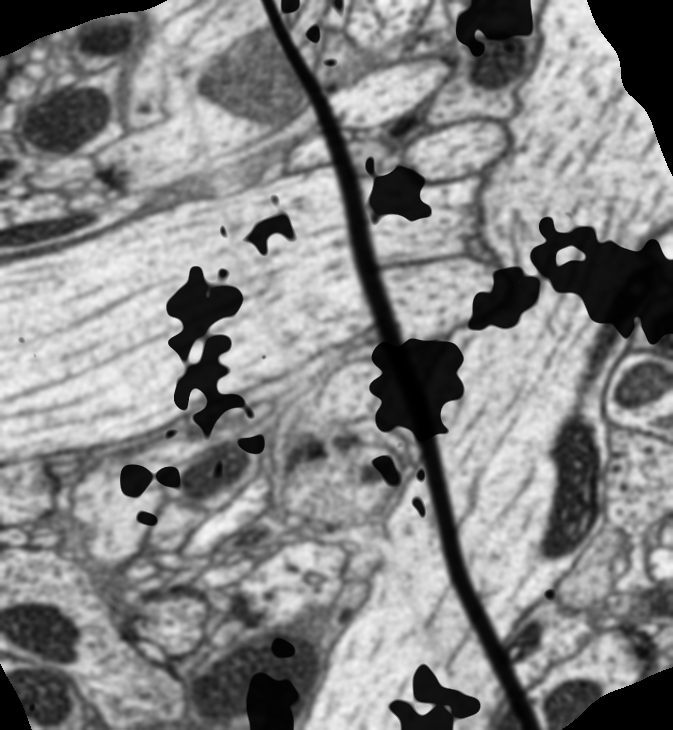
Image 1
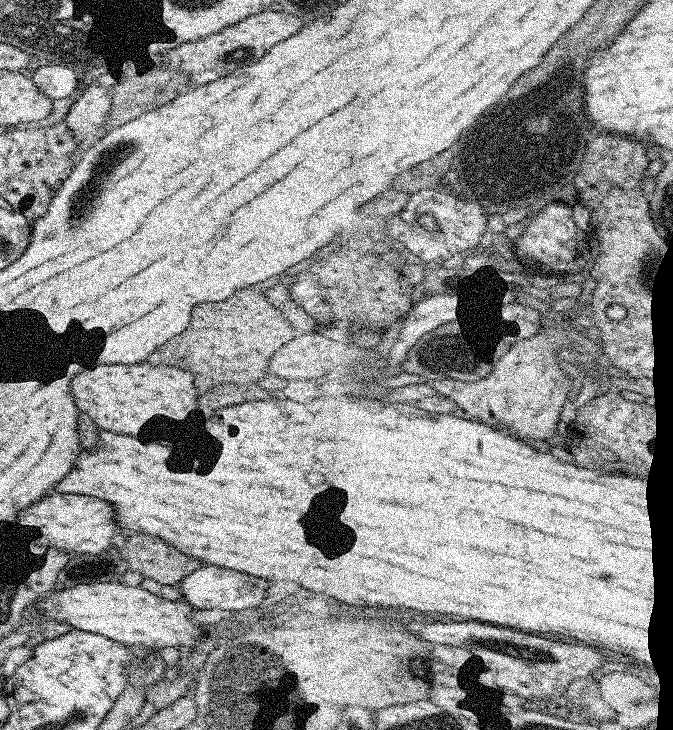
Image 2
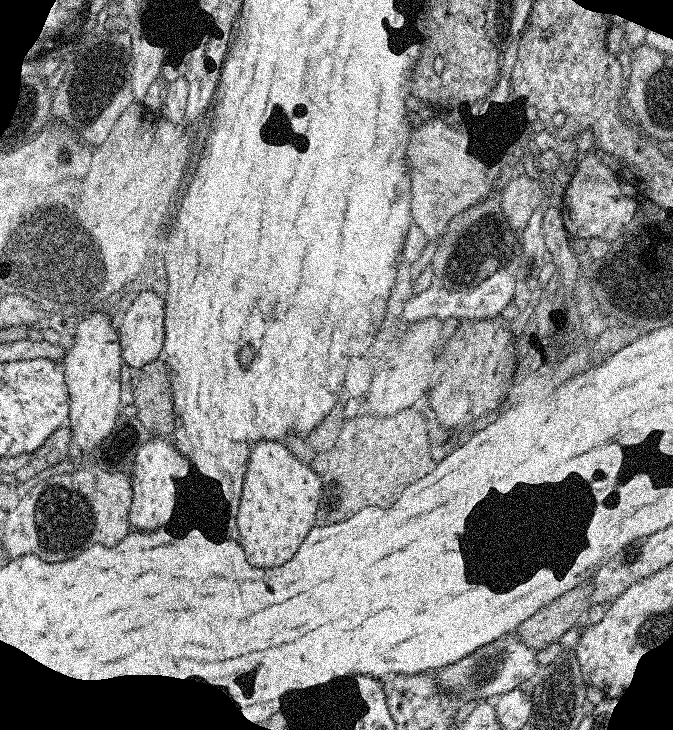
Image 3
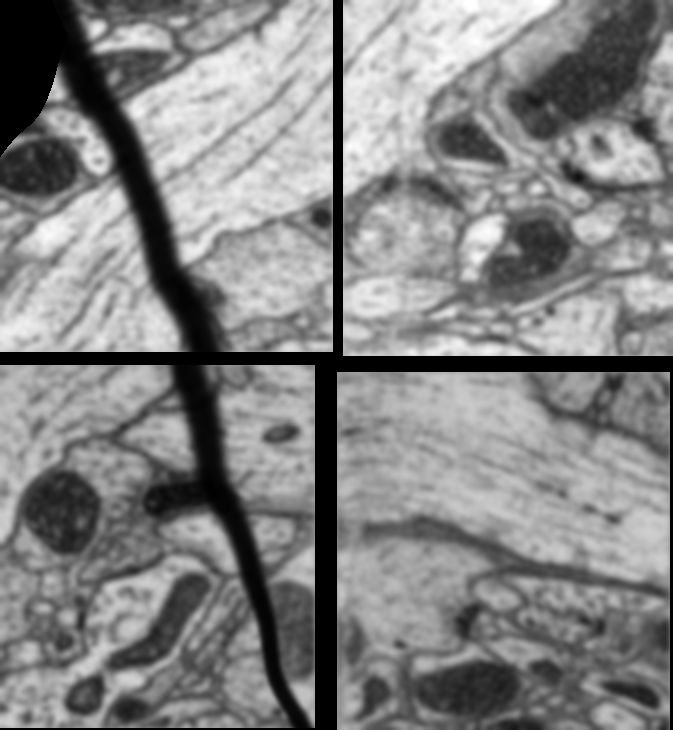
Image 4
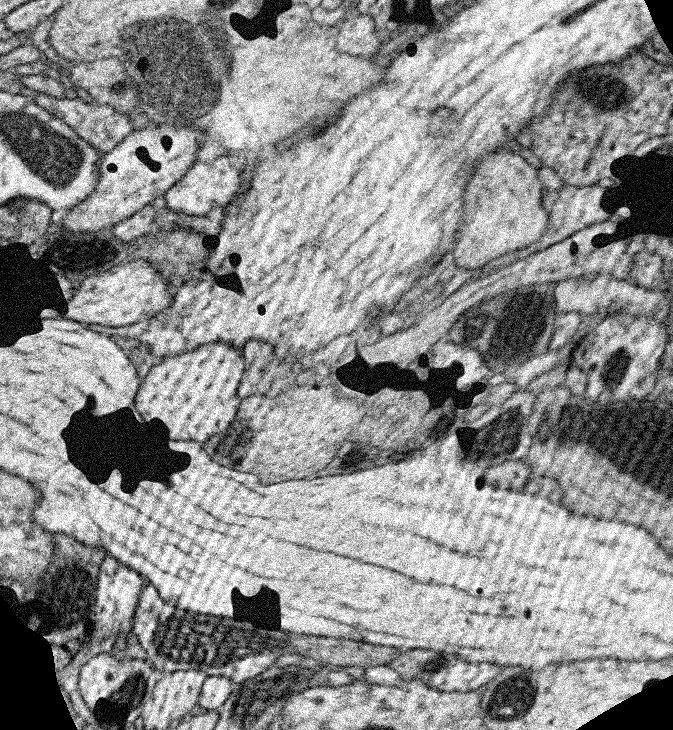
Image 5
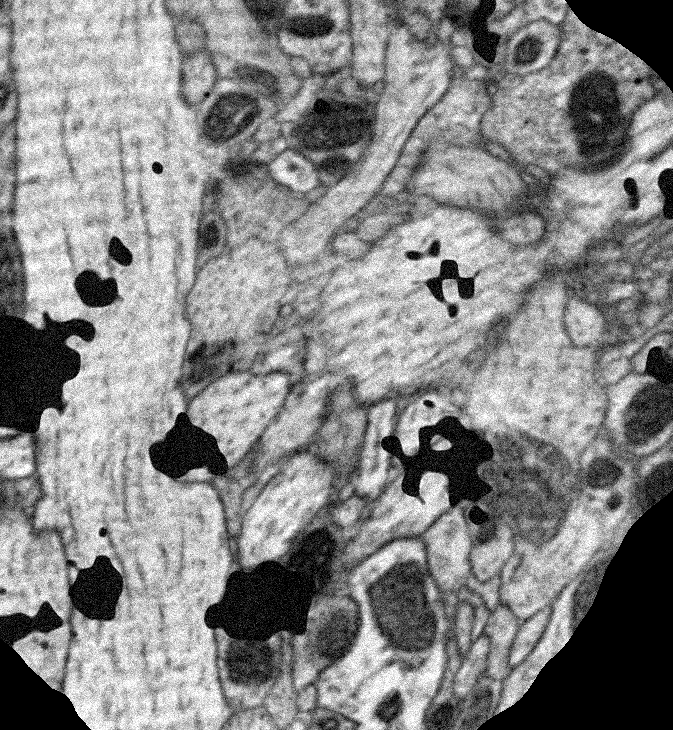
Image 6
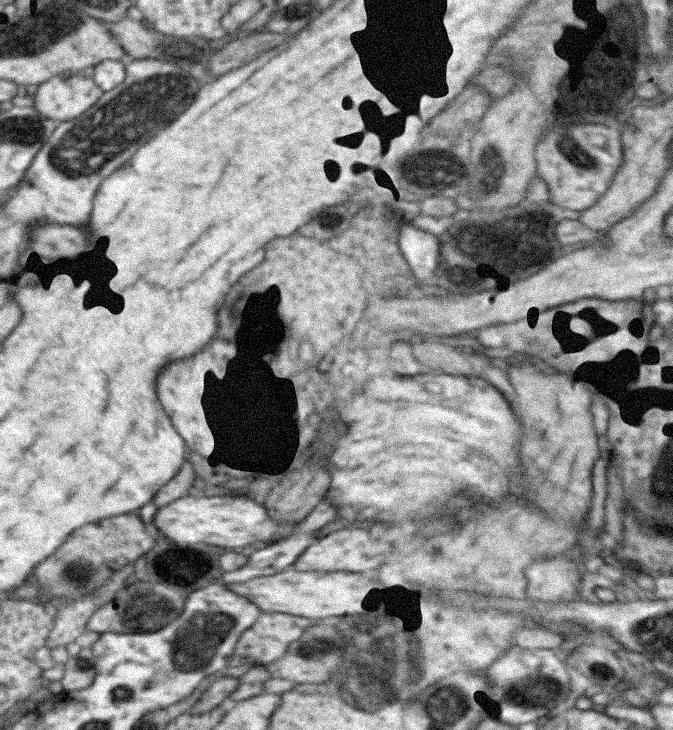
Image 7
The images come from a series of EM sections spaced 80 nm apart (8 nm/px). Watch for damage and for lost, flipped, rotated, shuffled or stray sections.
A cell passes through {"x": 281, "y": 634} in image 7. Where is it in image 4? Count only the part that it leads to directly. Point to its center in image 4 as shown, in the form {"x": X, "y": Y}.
{"x": 235, "y": 590}

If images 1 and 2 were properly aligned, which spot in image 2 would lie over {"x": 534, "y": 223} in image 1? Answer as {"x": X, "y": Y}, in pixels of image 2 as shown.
{"x": 17, "y": 424}

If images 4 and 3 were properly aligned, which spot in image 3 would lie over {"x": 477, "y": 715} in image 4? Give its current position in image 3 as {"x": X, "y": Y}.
{"x": 83, "y": 57}

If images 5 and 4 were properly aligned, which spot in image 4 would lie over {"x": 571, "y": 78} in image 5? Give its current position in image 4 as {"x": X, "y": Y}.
{"x": 663, "y": 472}

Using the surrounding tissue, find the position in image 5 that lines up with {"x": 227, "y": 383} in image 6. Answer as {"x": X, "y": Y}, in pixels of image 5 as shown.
{"x": 226, "y": 414}

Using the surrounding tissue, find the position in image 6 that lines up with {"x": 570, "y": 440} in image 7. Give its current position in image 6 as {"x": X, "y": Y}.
{"x": 502, "y": 196}

